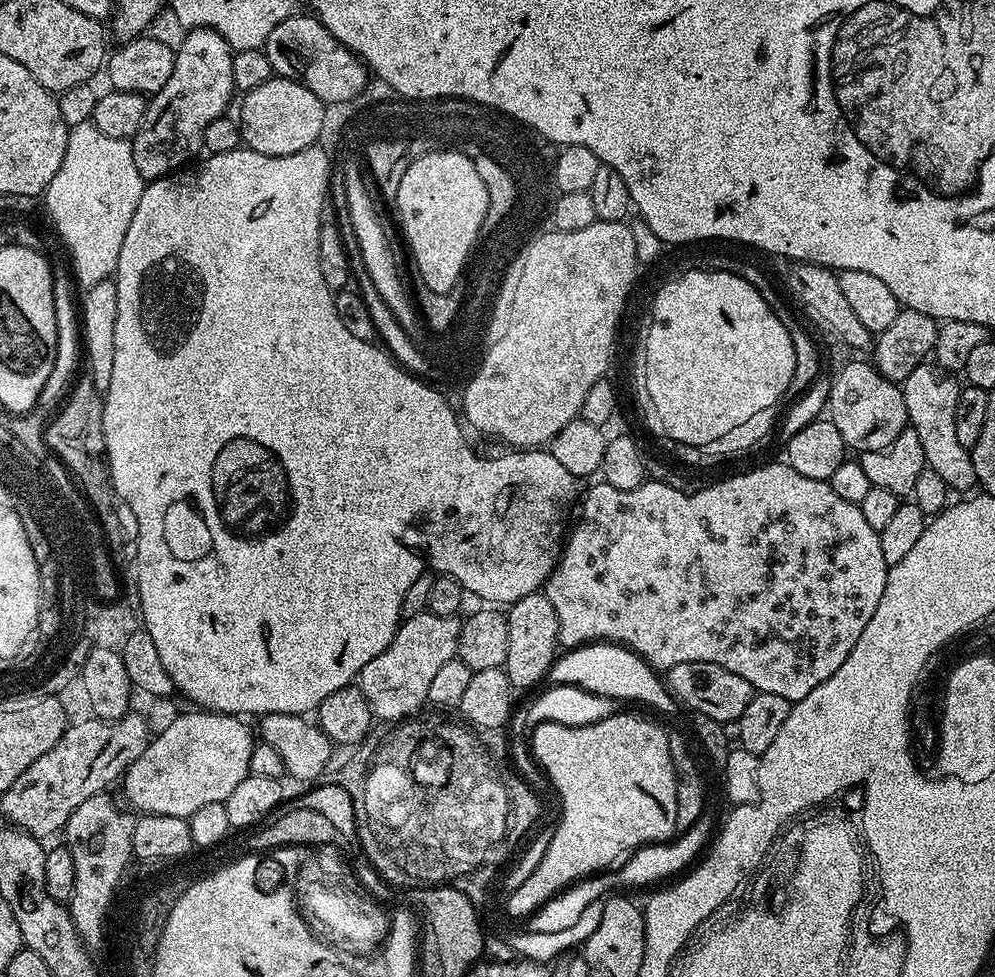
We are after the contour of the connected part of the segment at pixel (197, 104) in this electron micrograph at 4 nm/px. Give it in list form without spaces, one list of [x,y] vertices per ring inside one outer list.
[[[193,28],[185,36],[188,37],[181,42],[180,48],[178,44],[175,49],[174,70],[170,78],[166,78],[166,86],[147,101],[142,126],[138,126],[138,134],[130,141],[134,166],[138,166],[138,174],[146,182],[161,180],[195,161],[204,146],[206,126],[210,126],[214,118],[225,115],[232,96],[237,95],[233,50],[226,38],[213,28]]]

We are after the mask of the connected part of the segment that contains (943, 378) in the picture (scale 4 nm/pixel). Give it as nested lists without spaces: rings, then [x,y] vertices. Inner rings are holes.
[[[925,362],[910,370],[908,377],[902,381],[902,391],[908,411],[908,427],[913,428],[922,441],[926,467],[934,470],[934,474],[938,474],[938,478],[942,478],[942,482],[946,482],[953,493],[964,494],[975,489],[977,483],[972,453],[969,448],[962,446],[962,442],[958,442],[954,427],[954,410],[958,410],[961,385],[952,380],[955,379],[943,368],[935,363]]]

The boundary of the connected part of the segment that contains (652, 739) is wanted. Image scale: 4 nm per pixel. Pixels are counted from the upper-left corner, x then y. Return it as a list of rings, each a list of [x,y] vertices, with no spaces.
[[[620,710],[593,725],[547,723],[531,729],[531,755],[555,789],[562,811],[542,862],[510,894],[509,917],[527,918],[577,880],[618,869],[637,848],[673,839],[674,765],[668,764],[668,751],[662,748],[660,732],[652,728],[655,721],[637,720]]]

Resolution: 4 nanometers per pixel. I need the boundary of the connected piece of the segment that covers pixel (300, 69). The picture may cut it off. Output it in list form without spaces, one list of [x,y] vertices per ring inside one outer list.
[[[298,12],[285,22],[280,22],[270,32],[263,49],[273,73],[285,80],[298,81],[330,106],[354,99],[365,88],[367,80],[370,80],[367,65],[342,46],[315,15],[307,15]]]

